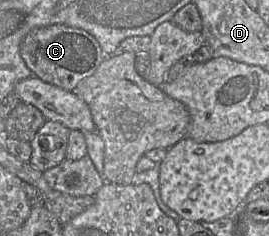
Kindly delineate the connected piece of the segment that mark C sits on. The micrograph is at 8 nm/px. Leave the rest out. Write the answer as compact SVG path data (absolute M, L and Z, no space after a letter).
M65 24L31 31L20 45L20 54L33 76L69 91L91 76L102 62L102 49L97 40L85 30Z

